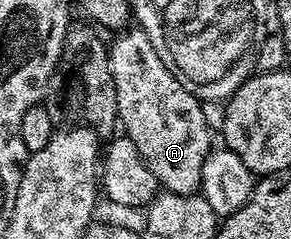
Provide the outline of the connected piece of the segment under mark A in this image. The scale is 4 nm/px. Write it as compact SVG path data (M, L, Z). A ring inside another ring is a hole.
M139 26L130 27L116 37L114 44L108 45L111 62L111 78L115 78L115 98L117 99L117 118L124 135L138 147L139 154L145 160L158 185L166 192L194 195L200 189L203 162L211 150L209 136L211 129L203 118L202 101L192 96L163 66L159 54L155 54L155 46L151 46L151 38Z

